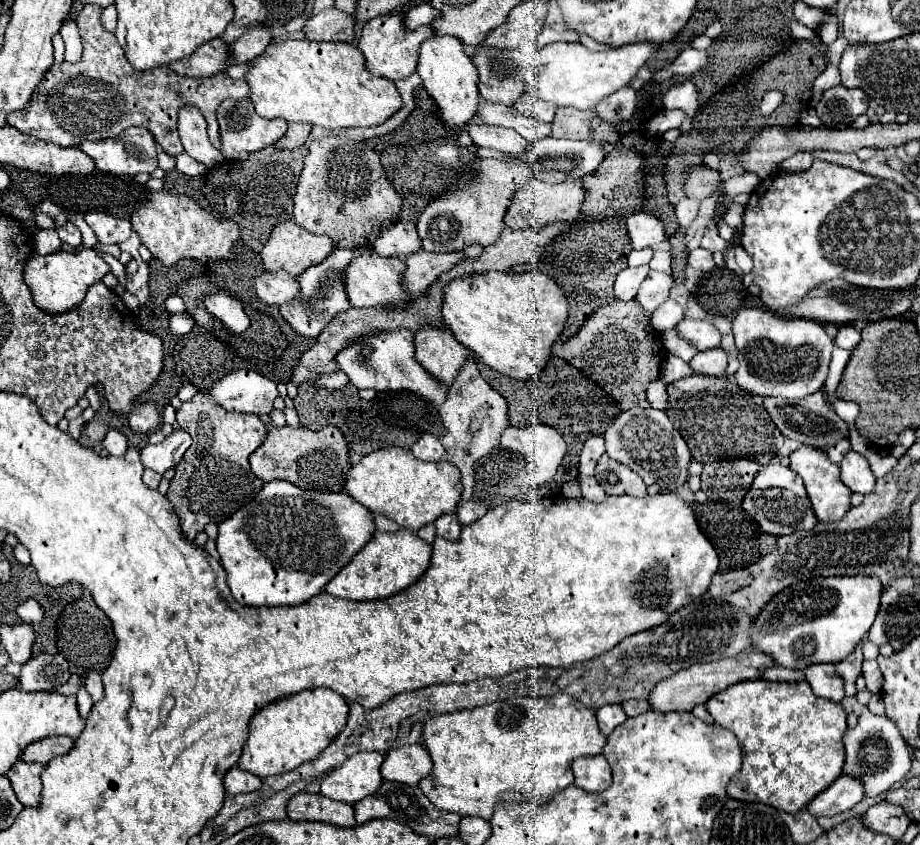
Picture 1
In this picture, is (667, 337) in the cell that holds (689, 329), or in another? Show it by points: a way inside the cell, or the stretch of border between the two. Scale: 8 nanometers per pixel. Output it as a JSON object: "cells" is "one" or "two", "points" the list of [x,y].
{"cells":"two","points":[[677,327],[679,335],[684,340],[690,342],[690,344],[692,344],[692,346],[695,346],[699,351]]}

